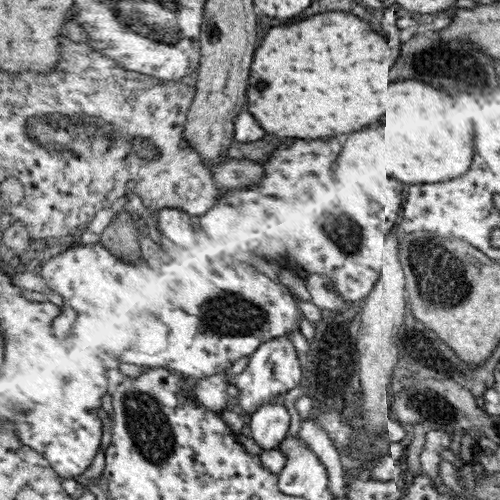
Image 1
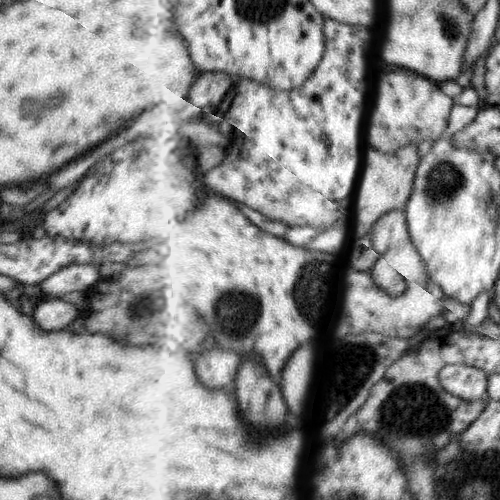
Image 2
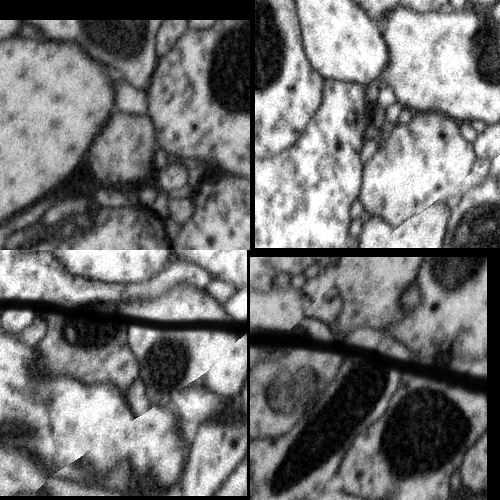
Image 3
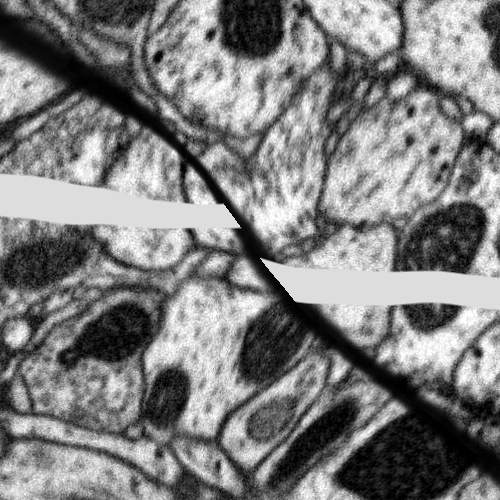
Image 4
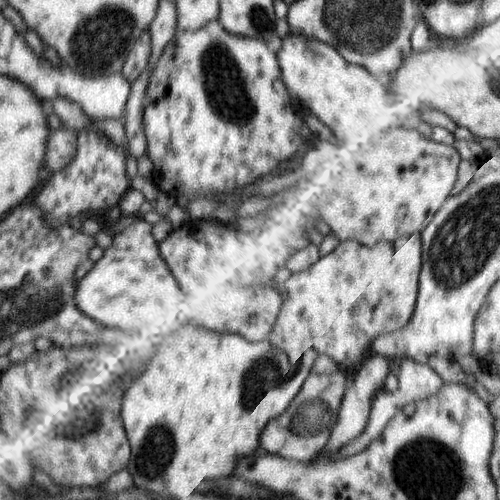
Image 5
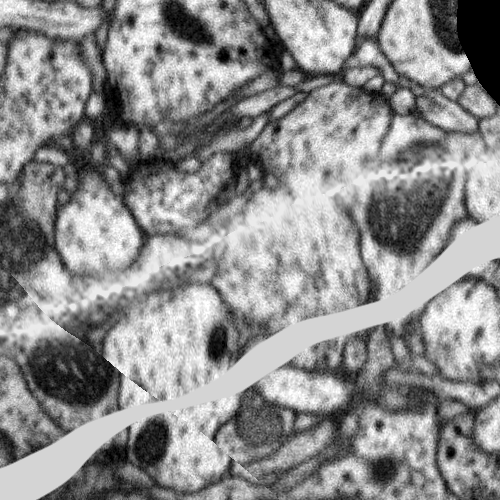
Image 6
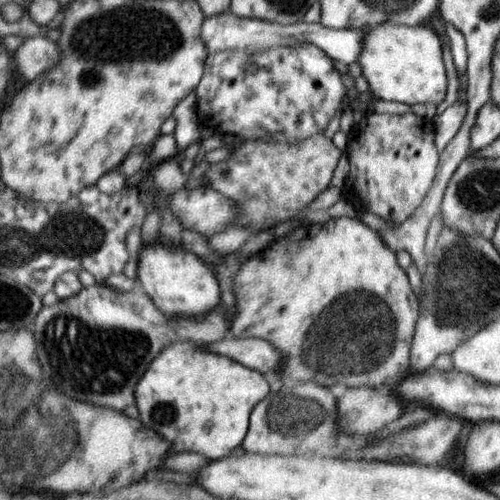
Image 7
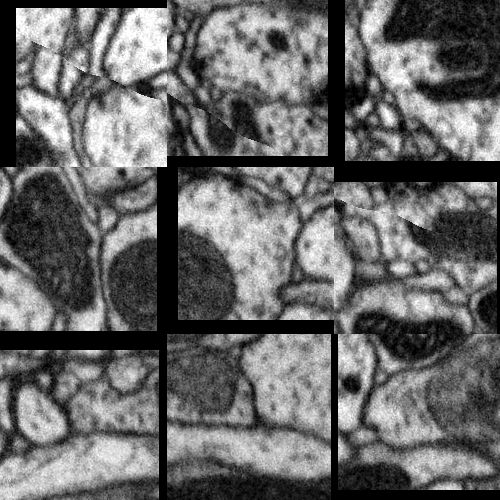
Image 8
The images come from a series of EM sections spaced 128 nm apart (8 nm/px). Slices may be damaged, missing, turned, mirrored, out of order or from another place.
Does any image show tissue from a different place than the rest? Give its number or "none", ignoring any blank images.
1

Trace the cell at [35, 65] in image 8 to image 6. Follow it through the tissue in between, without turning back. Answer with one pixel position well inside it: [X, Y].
[436, 106]

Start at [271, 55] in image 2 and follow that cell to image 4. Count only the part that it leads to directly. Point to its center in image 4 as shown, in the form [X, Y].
[237, 44]

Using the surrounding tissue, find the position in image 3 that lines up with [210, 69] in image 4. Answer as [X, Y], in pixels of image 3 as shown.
[212, 126]

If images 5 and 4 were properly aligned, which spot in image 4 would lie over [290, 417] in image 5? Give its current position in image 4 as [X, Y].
[251, 424]

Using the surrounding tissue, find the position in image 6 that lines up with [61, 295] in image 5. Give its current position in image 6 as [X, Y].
[32, 236]

